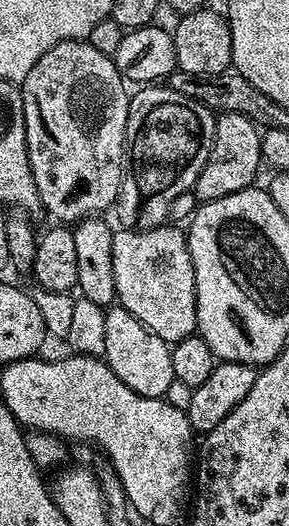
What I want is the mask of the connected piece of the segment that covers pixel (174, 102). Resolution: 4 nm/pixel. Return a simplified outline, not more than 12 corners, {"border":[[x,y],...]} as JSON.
{"border":[[166,83],[130,98],[143,226],[167,224],[214,146],[215,114]]}

